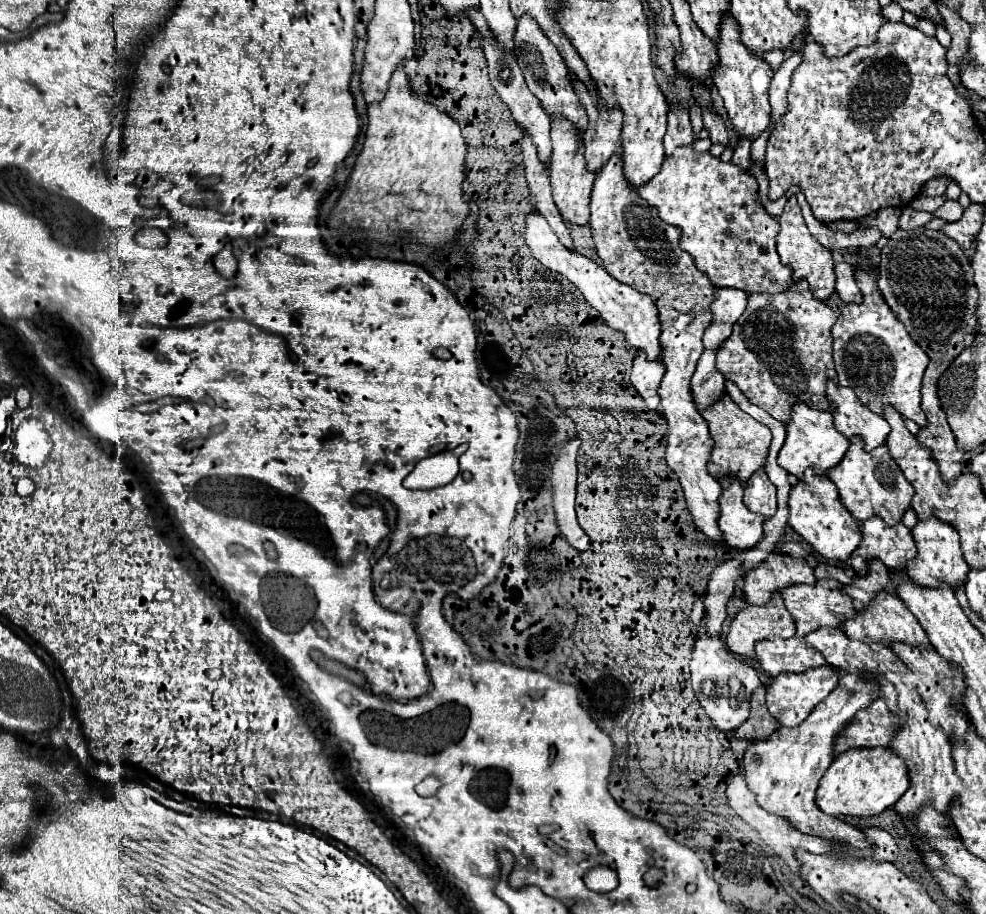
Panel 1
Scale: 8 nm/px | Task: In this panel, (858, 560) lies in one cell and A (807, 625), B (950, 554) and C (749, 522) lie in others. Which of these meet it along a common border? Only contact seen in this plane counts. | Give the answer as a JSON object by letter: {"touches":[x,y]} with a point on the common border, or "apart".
{"A":"apart","B":{"touches":[915,546]},"C":"apart"}

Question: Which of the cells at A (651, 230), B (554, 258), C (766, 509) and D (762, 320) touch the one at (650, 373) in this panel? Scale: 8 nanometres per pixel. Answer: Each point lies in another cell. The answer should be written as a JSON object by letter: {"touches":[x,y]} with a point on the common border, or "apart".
{"A":{"touches":[660,384]},"B":{"touches":[647,357]},"C":"apart","D":"apart"}

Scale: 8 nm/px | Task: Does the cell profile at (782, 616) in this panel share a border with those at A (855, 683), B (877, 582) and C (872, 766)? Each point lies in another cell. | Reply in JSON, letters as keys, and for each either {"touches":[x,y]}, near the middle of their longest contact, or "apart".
{"A":"apart","B":"apart","C":"apart"}

